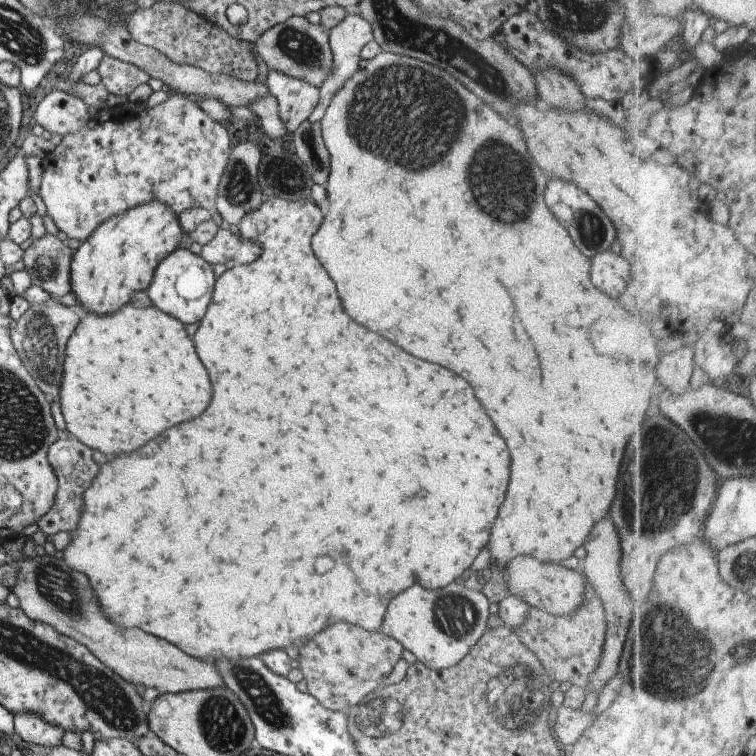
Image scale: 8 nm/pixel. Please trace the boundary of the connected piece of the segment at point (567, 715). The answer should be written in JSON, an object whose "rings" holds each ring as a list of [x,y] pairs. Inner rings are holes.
{"rings":[[[563,704],[556,709],[552,730],[562,747],[569,750],[575,744],[584,730],[593,722],[592,713],[587,714],[580,709],[566,708]]]}

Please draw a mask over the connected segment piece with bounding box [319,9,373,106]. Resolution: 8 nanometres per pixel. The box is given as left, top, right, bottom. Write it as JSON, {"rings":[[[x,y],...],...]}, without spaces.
{"rings":[[[349,9],[346,16],[328,33],[334,66],[329,78],[319,88],[322,106],[328,106],[337,90],[354,74],[362,48],[373,39],[372,25],[357,9]]]}

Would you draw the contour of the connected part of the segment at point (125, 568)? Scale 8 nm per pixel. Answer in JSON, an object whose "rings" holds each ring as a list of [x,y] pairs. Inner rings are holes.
{"rings":[[[269,197],[264,200],[260,205],[260,208],[249,212],[243,216],[241,223],[238,226],[239,234],[242,237],[251,238],[254,241],[263,244],[263,251],[260,258],[253,261],[252,263],[245,265],[238,265],[227,269],[215,282],[215,289],[200,325],[196,331],[194,338],[194,346],[196,346],[196,352],[200,356],[200,360],[204,362],[206,370],[210,372],[210,380],[212,380],[212,386],[214,386],[214,398],[210,402],[210,406],[206,408],[206,412],[202,416],[198,416],[196,420],[190,420],[186,424],[178,424],[170,430],[166,430],[162,436],[154,438],[152,442],[148,442],[144,448],[132,452],[132,454],[122,454],[117,457],[110,458],[107,463],[99,467],[98,474],[95,479],[91,482],[90,488],[87,488],[82,494],[82,502],[84,502],[84,508],[80,512],[80,522],[76,526],[76,530],[70,530],[68,532],[71,536],[70,544],[62,550],[64,554],[64,560],[68,564],[69,568],[74,572],[80,572],[85,574],[90,580],[90,586],[94,588],[96,592],[96,598],[100,602],[100,606],[106,610],[106,614],[112,618],[112,622],[116,622],[118,626],[138,626],[158,638],[164,638],[182,649],[182,652],[189,654],[190,656],[196,657],[197,659],[204,660],[215,660],[216,659],[233,659],[236,657],[250,658],[260,657],[263,652],[272,649],[288,649],[290,647],[302,648],[306,642],[311,638],[314,638],[322,628],[326,626],[332,626],[336,622],[350,622],[350,624],[358,624],[359,627],[365,628],[370,632],[378,632],[381,630],[383,623],[384,612],[386,612],[386,606],[388,602],[398,596],[400,592],[404,592],[406,588],[410,588],[412,584],[422,584],[424,588],[432,590],[434,586],[436,588],[444,588],[450,583],[454,583],[454,580],[460,580],[464,570],[476,560],[476,556],[480,554],[480,550],[486,546],[488,538],[490,538],[490,528],[498,516],[498,510],[500,510],[500,504],[504,500],[504,492],[508,488],[508,476],[510,476],[510,454],[508,454],[508,448],[506,448],[506,442],[502,440],[502,436],[498,434],[498,430],[494,428],[492,420],[486,416],[482,404],[460,404],[460,402],[478,402],[478,398],[474,396],[470,384],[466,384],[466,380],[462,380],[460,376],[456,376],[454,372],[438,366],[438,364],[430,364],[430,362],[424,362],[424,360],[418,360],[418,358],[412,358],[410,354],[398,350],[396,346],[392,346],[388,340],[384,340],[382,336],[366,330],[364,326],[352,322],[352,318],[344,312],[342,308],[342,302],[336,294],[336,286],[332,282],[332,278],[326,274],[324,266],[318,262],[318,258],[314,256],[314,251],[311,247],[312,237],[315,232],[320,228],[322,224],[323,216],[320,211],[320,207],[314,203],[312,198],[308,200],[284,200],[278,197]],[[466,412],[466,426],[462,428],[452,428],[452,424],[458,424],[458,416]]]}

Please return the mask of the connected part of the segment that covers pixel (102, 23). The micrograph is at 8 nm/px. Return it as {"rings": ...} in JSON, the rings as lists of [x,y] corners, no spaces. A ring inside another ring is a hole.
{"rings":[[[76,11],[73,18],[66,18],[64,15],[61,25],[65,31],[65,38],[69,38],[67,36],[70,35],[73,40],[78,40],[82,46],[100,47],[106,55],[135,64],[138,68],[146,71],[151,78],[162,80],[164,86],[176,90],[180,95],[189,95],[193,99],[216,99],[223,102],[227,107],[235,107],[247,106],[252,100],[256,100],[269,92],[266,84],[262,84],[258,80],[243,81],[224,73],[215,75],[194,65],[176,64],[164,56],[162,52],[134,40],[126,26],[112,18],[104,20],[104,18],[88,16]]]}

